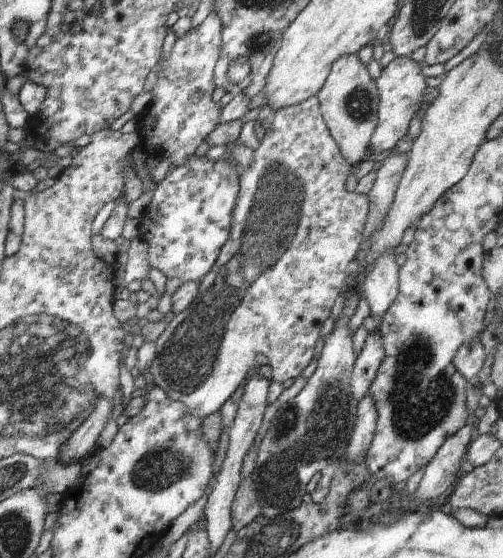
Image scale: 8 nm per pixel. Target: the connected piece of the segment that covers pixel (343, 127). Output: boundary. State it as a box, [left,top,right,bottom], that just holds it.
[315,55,379,168]

